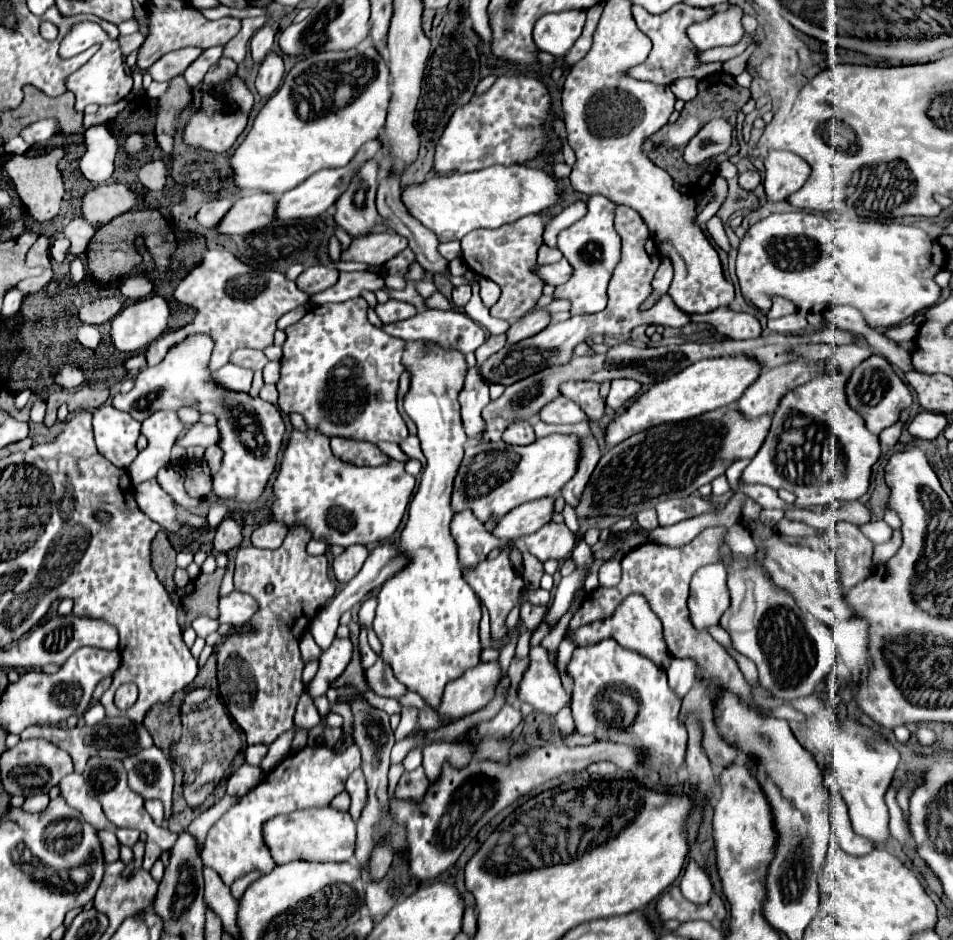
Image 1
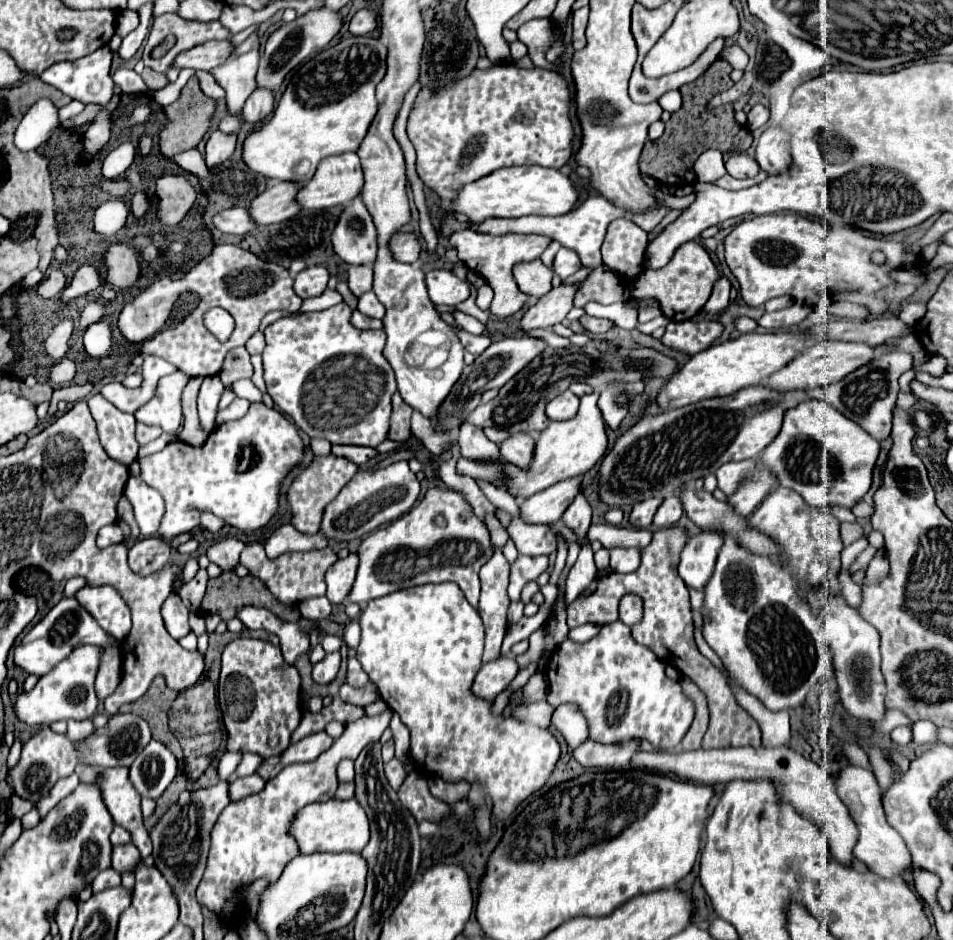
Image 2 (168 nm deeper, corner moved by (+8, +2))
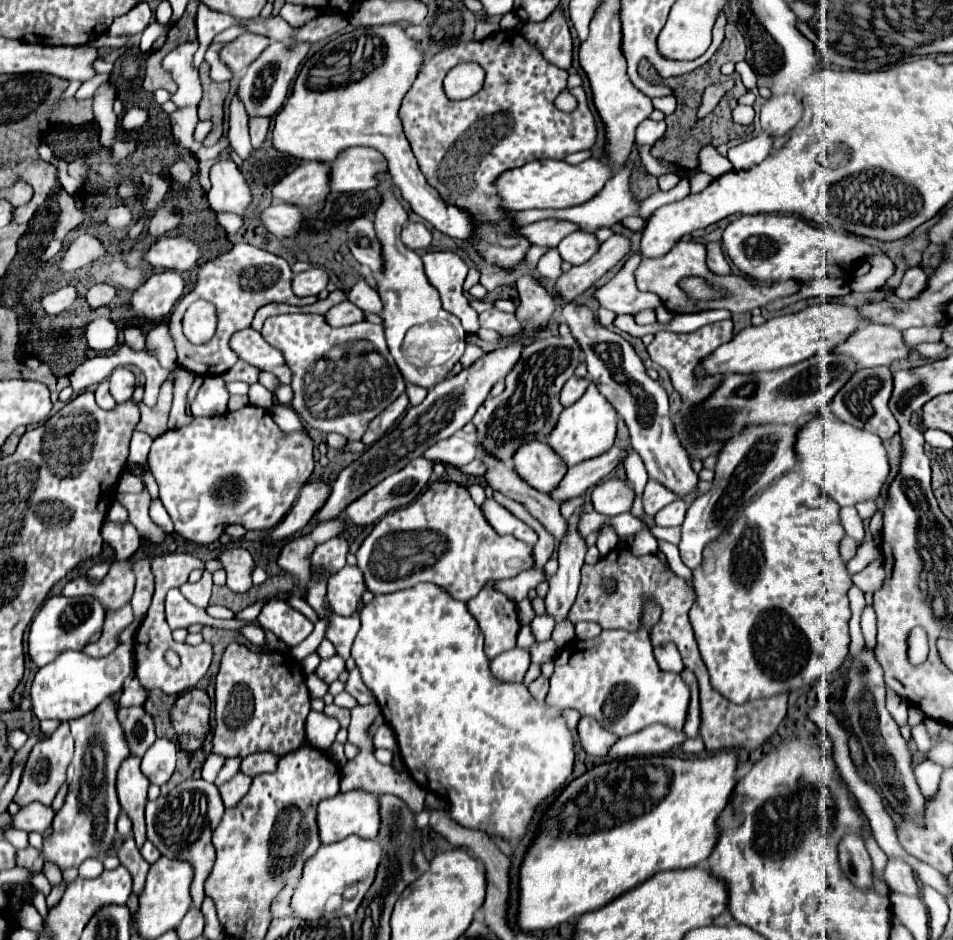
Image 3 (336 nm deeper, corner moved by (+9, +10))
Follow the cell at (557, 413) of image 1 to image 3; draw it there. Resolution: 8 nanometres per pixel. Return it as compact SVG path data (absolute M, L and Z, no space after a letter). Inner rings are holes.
M571 376L571 378L565 382L563 390L561 390L561 404L563 404L563 406L575 404L575 402L585 394L585 390L587 390L589 384L591 384L591 382L589 382L587 378Z

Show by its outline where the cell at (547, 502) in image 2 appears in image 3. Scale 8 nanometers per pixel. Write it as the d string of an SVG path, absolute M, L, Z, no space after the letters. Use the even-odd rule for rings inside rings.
M613 446L611 450L607 450L605 454L593 458L593 460L585 460L573 468L569 468L569 474L565 474L565 478L561 480L561 486L557 486L557 490L551 494L555 500L563 502L565 498L575 498L579 494L585 494L585 490L593 488L597 482L601 482L619 462L625 460L625 450L621 446Z

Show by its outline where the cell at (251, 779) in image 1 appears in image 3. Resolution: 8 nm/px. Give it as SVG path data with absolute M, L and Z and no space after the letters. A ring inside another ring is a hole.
M185 780L167 796L159 796L155 802L147 802L147 840L151 840L167 858L181 858L185 862L193 862L195 878L191 886L191 898L193 906L197 908L201 908L205 896L203 886L215 864L215 846L211 842L211 836L219 826L223 812L225 808L217 786L205 780Z

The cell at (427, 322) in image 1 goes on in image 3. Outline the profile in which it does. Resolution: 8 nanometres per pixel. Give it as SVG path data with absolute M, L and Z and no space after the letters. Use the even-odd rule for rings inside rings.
M349 300L335 304L325 314L325 322L331 324L331 326L347 326L347 324L353 324L353 322L361 322L363 318L365 318L365 314L357 306L353 306Z

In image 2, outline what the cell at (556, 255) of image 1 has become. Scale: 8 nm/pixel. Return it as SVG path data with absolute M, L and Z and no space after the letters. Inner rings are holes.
M536 258L532 262L518 262L512 272L514 272L514 278L516 278L520 290L530 294L532 298L540 298L552 288L550 282L552 282L554 274L550 268L546 268L542 264L540 258Z

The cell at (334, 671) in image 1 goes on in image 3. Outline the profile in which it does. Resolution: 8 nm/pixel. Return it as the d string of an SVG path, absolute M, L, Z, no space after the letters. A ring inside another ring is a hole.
M333 656L333 658L329 658L329 660L321 660L321 664L317 666L315 674L317 674L323 682L331 684L331 682L335 682L335 680L339 678L339 674L341 674L343 670L345 670L345 662L343 662L343 658Z

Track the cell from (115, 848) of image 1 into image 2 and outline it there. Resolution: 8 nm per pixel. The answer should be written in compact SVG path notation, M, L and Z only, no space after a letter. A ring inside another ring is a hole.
M122 844L122 846L112 846L112 868L122 872L122 870L134 870L134 864L138 862L140 852L134 844Z

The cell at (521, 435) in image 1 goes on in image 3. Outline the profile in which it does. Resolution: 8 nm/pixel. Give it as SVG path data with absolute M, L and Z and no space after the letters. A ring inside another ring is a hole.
M529 442L529 446L521 446L513 462L519 478L543 494L551 494L567 472L567 464L545 442Z

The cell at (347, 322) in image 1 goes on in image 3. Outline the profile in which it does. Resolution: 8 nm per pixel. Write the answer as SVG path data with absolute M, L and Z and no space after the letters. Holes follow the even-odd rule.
M283 314L267 318L261 334L273 348L281 350L281 354L287 360L287 366L293 372L291 382L291 388L295 392L295 398L291 402L293 410L305 424L325 434L337 432L347 440L361 440L361 434L367 430L367 424L377 414L381 414L391 402L395 402L397 396L405 392L405 380L393 366L389 348L385 344L383 328L377 324L357 322L343 328L331 328L325 322L325 318L317 314ZM347 342L357 342L357 362L361 362L359 376L355 378L353 372L349 374L353 380L337 382L333 380L335 378L333 372L331 376L319 374L317 362L323 358L327 360L329 352L335 346Z

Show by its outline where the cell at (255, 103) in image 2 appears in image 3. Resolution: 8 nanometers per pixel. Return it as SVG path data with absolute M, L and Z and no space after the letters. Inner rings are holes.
M253 118L249 120L249 130L251 130L251 144L255 148L261 148L261 144L267 138L269 132L269 120L267 118Z

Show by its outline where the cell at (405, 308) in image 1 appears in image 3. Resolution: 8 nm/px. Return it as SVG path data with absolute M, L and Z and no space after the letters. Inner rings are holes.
M359 280L351 292L347 294L347 300L353 302L357 308L361 308L363 312L375 312L379 314L383 304L381 304L381 298L377 294L377 290L373 290L369 284L365 284L365 280Z

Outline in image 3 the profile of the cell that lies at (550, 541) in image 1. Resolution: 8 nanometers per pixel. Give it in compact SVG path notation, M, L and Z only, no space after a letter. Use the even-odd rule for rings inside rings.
M493 498L483 502L481 512L483 512L485 520L493 526L493 530L497 534L501 534L501 536L509 534L509 536L513 536L513 538L517 538L517 540L521 540L525 544L531 544L531 546L537 542L537 534L525 522L515 518L507 508L497 504Z

